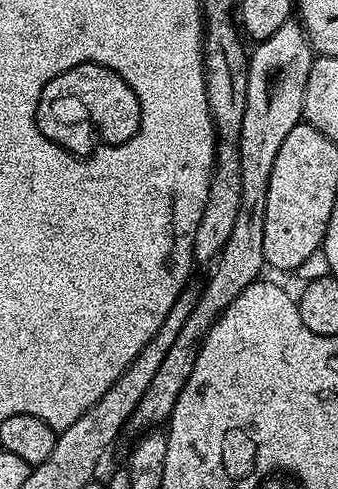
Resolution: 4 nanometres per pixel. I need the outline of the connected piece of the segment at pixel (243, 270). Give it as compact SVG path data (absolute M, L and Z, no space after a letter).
M291 20L279 27L266 42L256 43L248 55L246 72L247 100L243 112L243 128L241 139L237 141L241 175L243 176L243 196L239 200L239 213L235 216L235 225L231 228L231 237L223 246L223 252L212 263L213 275L205 282L197 303L189 310L185 322L179 325L179 336L171 343L167 356L163 356L163 364L159 364L159 372L151 379L147 392L143 392L143 400L131 412L128 429L136 432L149 432L164 423L175 408L175 400L179 400L179 392L183 392L183 384L191 376L195 368L195 360L199 360L201 342L207 332L215 324L215 320L243 292L243 288L262 277L261 269L266 269L263 252L263 224L267 212L267 188L271 184L271 168L275 168L275 156L279 156L279 147L291 128L303 121L303 96L307 92L307 76L313 67L315 51L309 45L309 37L300 21Z

